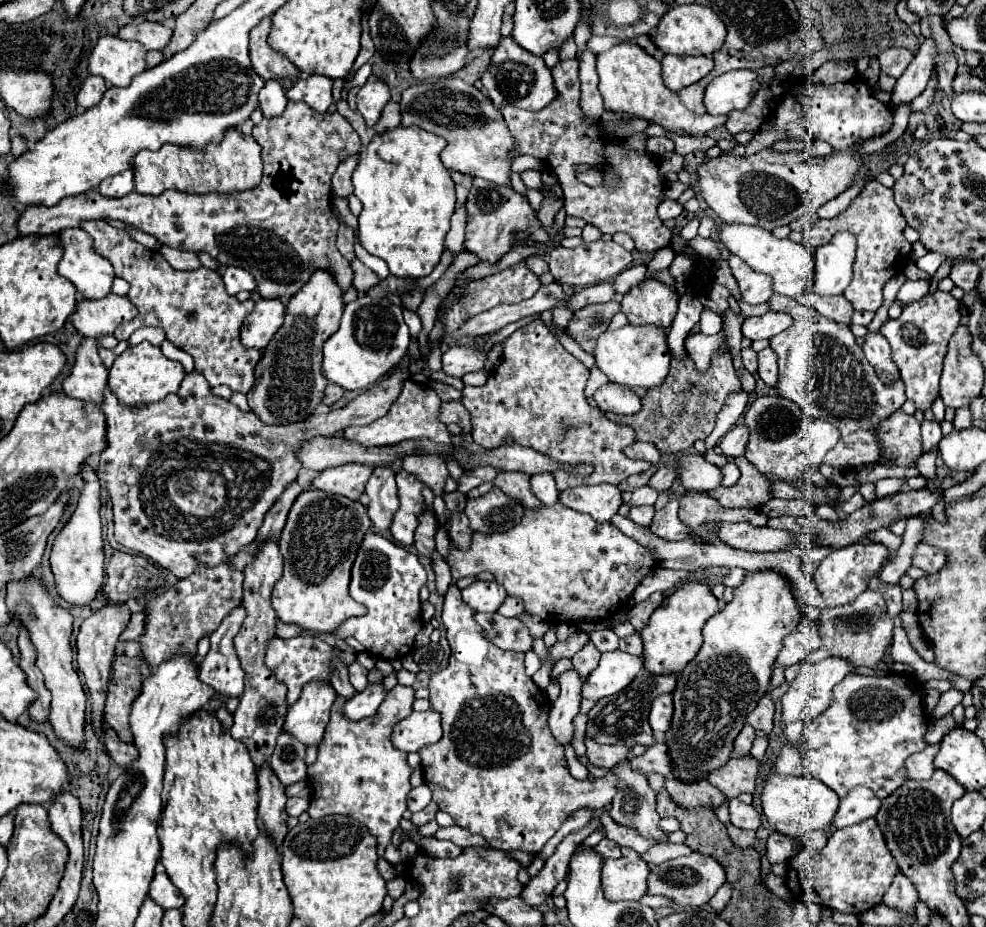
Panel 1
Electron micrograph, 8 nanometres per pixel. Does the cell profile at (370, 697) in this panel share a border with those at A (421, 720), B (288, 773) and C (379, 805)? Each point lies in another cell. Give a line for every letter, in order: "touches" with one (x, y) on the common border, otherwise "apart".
A: apart
B: apart
C: touches (365, 717)

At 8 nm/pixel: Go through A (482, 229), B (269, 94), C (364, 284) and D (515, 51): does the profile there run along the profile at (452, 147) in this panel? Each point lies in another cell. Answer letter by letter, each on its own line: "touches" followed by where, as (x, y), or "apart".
A: touches (491, 181)
B: apart
C: apart
D: touches (491, 100)

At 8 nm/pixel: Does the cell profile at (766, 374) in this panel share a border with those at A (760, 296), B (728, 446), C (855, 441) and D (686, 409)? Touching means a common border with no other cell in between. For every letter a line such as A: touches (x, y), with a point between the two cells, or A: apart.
A: apart
B: apart
C: touches (777, 365)
D: apart

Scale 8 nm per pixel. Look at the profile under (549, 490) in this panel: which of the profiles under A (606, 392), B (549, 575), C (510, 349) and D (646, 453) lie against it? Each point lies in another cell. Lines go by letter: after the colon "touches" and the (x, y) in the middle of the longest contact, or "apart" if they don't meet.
A: apart
B: touches (549, 505)
C: touches (555, 483)
D: apart

